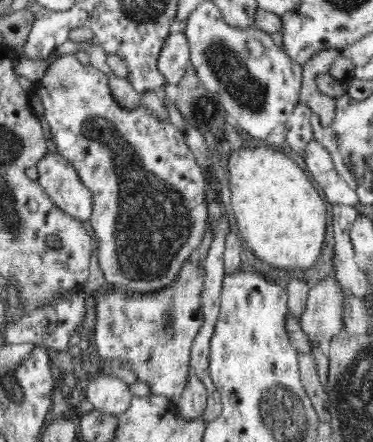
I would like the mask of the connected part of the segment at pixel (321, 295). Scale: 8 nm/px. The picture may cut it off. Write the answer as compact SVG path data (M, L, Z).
M331 274L309 290L305 310L298 321L311 341L323 346L341 332L345 299L345 291Z

